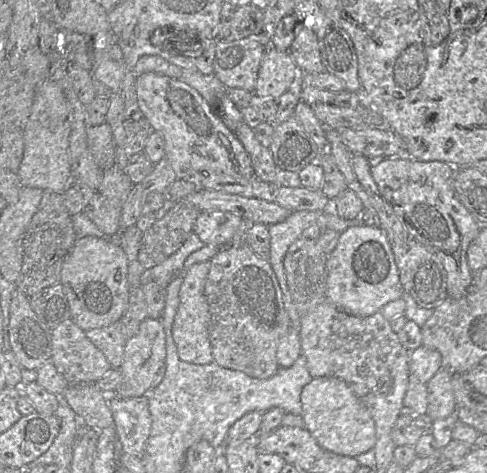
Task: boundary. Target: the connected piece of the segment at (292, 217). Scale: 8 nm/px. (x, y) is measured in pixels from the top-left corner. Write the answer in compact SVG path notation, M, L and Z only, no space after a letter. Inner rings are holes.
M330 207L330 209L326 211L292 211L284 221L268 225L270 234L269 263L278 280L282 292L284 308L290 320L290 326L294 327L298 331L298 334L299 334L300 316L296 310L295 304L290 294L284 271L284 257L286 255L289 246L301 236L302 232L306 228L315 224L317 224L319 227L325 227L326 229L331 229L341 234L347 228L352 226L358 226L361 225L362 223L364 222L361 220L361 218L351 220L341 218Z

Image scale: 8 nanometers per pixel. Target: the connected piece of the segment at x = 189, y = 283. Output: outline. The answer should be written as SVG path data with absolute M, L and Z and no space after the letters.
M210 261L192 265L185 271L179 291L179 305L172 325L172 336L179 358L192 364L210 364L214 361L209 340L209 306L205 296L205 282L210 270Z

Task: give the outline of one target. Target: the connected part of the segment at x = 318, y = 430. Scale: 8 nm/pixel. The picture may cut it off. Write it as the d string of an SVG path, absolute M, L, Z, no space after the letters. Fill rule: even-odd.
M336 377L313 378L300 396L305 428L323 450L356 457L372 450L376 443L375 423L350 386Z

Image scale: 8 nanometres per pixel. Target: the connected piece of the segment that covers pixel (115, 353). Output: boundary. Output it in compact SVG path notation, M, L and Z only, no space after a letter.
M120 320L85 332L90 341L105 355L112 368L120 368L128 340L122 333Z

